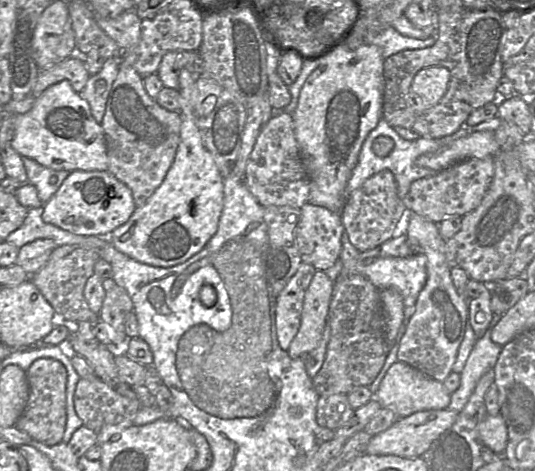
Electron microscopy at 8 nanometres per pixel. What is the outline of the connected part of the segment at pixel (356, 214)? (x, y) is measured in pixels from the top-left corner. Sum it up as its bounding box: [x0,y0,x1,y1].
[341,170,406,252]

